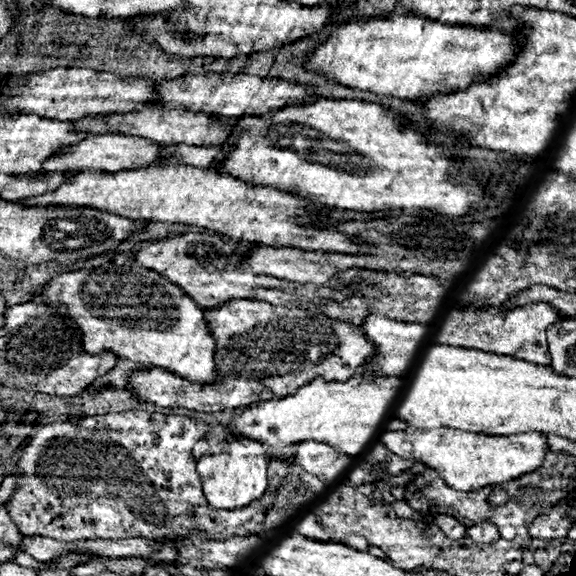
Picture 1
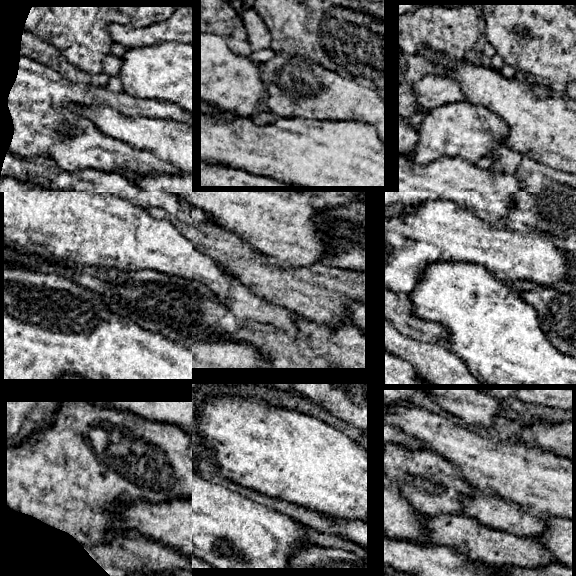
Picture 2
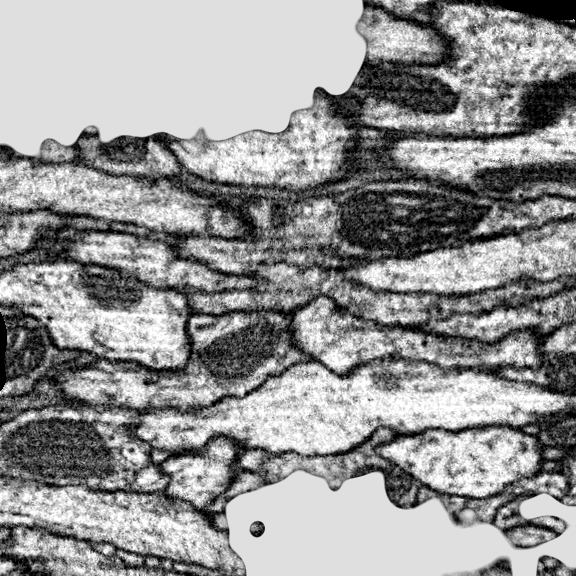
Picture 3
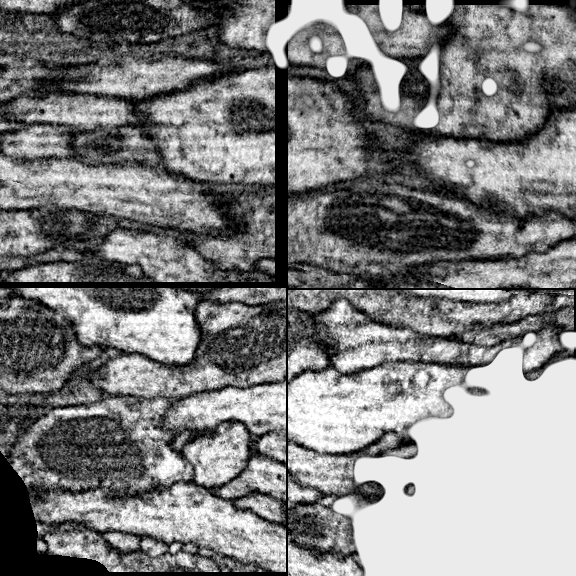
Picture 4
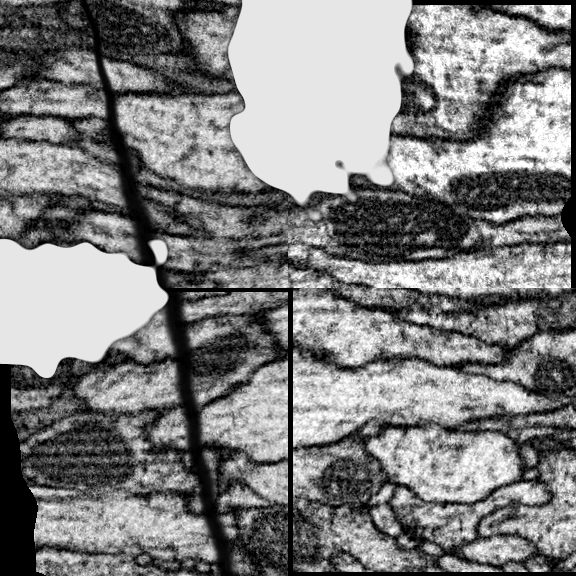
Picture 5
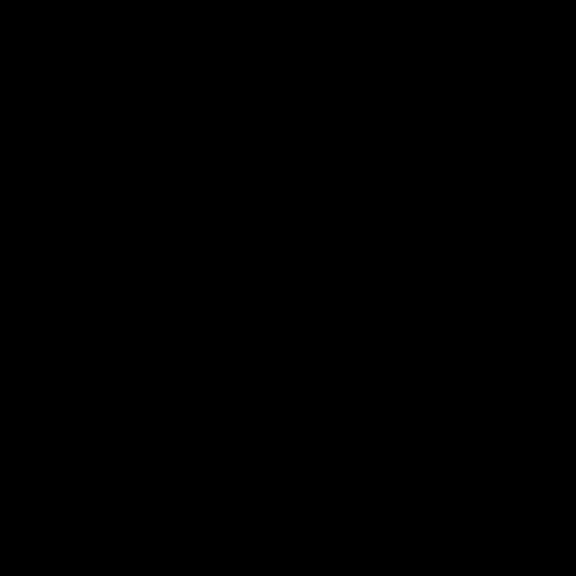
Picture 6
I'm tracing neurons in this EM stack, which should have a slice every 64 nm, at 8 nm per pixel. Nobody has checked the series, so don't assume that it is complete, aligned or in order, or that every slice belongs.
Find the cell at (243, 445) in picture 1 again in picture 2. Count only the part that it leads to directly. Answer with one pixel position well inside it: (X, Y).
(467, 131)

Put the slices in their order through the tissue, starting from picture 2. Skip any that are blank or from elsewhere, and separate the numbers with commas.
2, 5, 3, 4, 1

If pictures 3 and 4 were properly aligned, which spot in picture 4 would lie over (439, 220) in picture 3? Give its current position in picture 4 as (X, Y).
(434, 233)

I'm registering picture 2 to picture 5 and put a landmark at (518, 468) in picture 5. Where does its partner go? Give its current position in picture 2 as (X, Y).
(119, 56)

